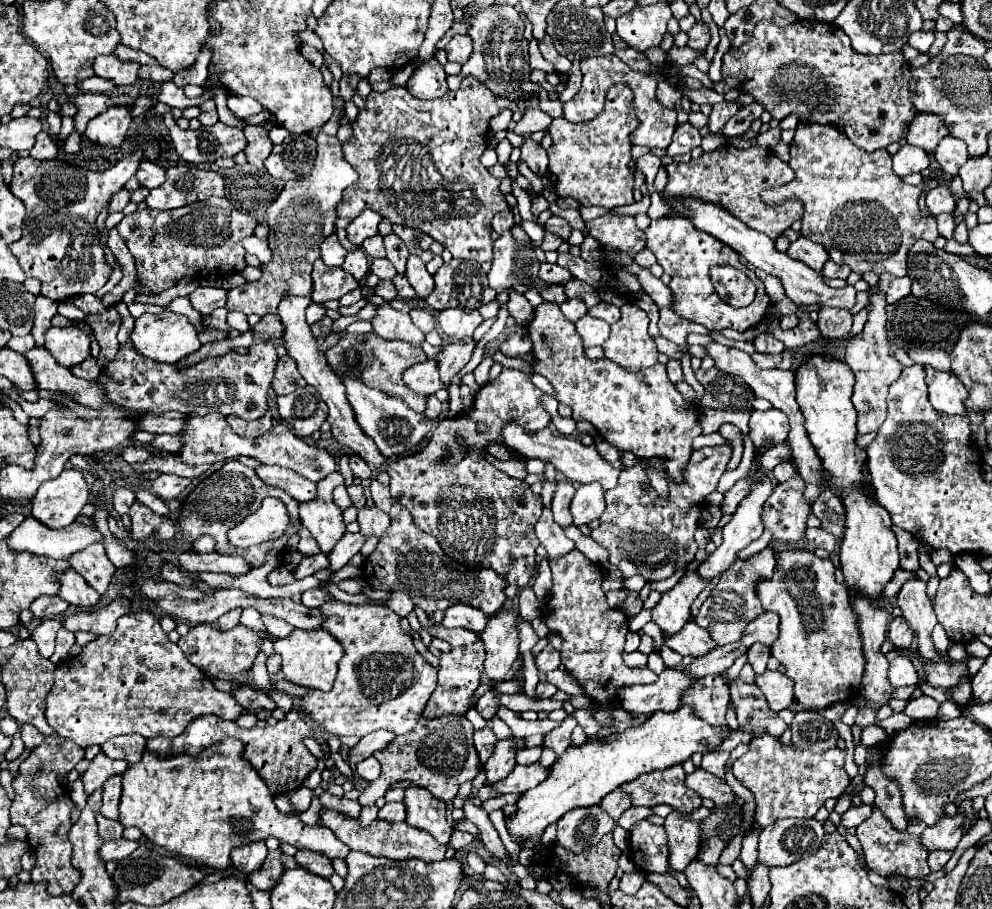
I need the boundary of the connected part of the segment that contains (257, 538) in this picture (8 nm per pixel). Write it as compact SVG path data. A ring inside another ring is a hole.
M265 498L261 508L249 514L241 524L229 530L229 542L235 548L249 548L283 536L289 524L289 514L277 498Z

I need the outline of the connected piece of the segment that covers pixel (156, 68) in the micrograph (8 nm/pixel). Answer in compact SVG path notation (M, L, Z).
M120 42L115 48L115 54L121 56L121 60L131 60L131 62L141 64L139 78L143 78L143 80L151 80L151 82L157 82L157 84L173 80L171 70L163 68L153 57L144 52L133 50Z

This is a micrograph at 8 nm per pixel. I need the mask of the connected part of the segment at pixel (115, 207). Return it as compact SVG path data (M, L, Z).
M127 190L117 192L117 194L111 198L111 202L109 202L109 208L107 208L109 214L123 210L123 208L129 204L129 200L131 200L131 192L127 192Z

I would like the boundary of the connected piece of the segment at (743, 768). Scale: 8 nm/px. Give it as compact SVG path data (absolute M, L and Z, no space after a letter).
M759 736L749 742L749 750L733 762L731 770L755 794L755 822L765 828L787 816L813 818L827 798L839 798L849 784L843 760L845 752L839 748L831 748L825 754L811 754L807 750L793 750L791 746L783 748L773 736Z

